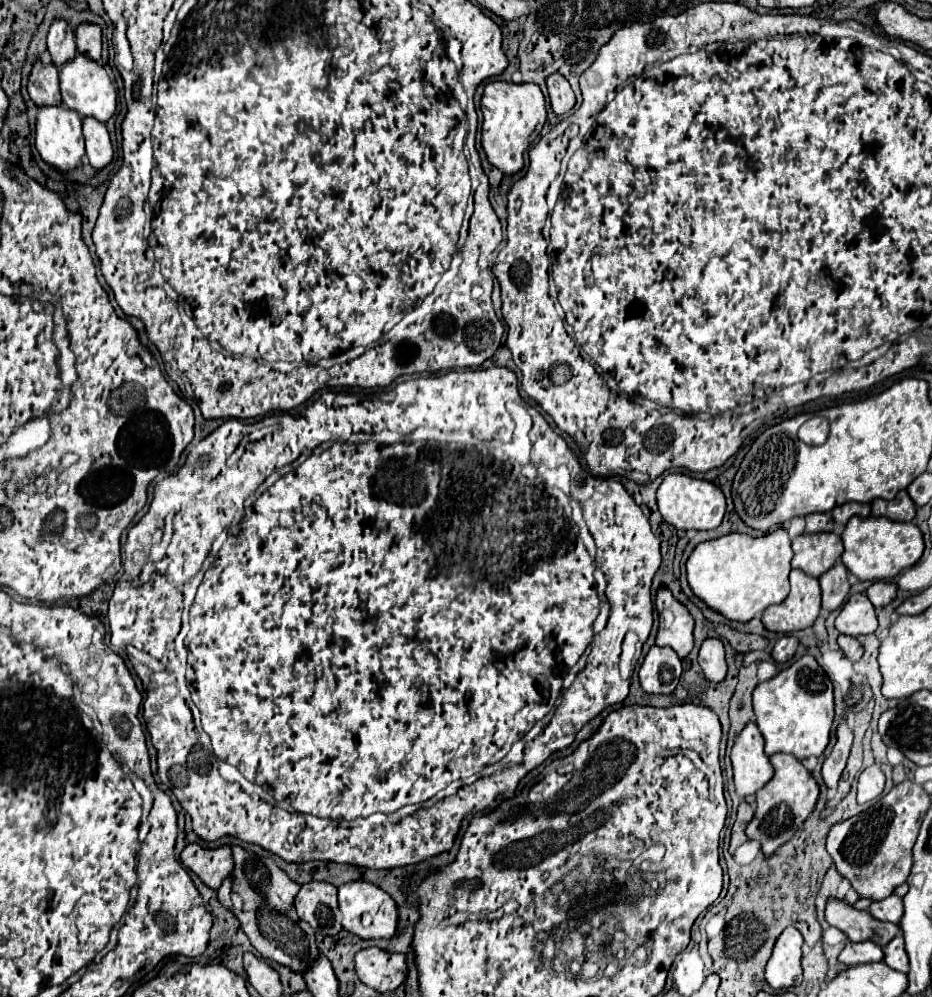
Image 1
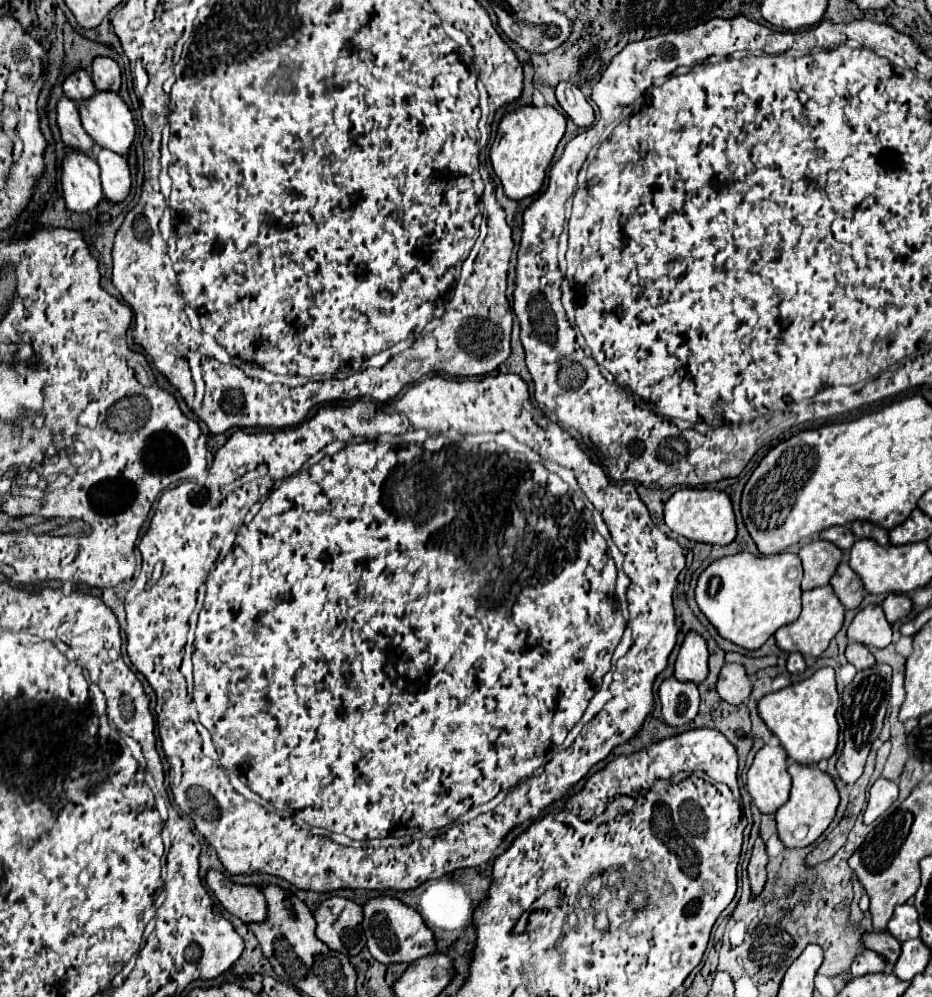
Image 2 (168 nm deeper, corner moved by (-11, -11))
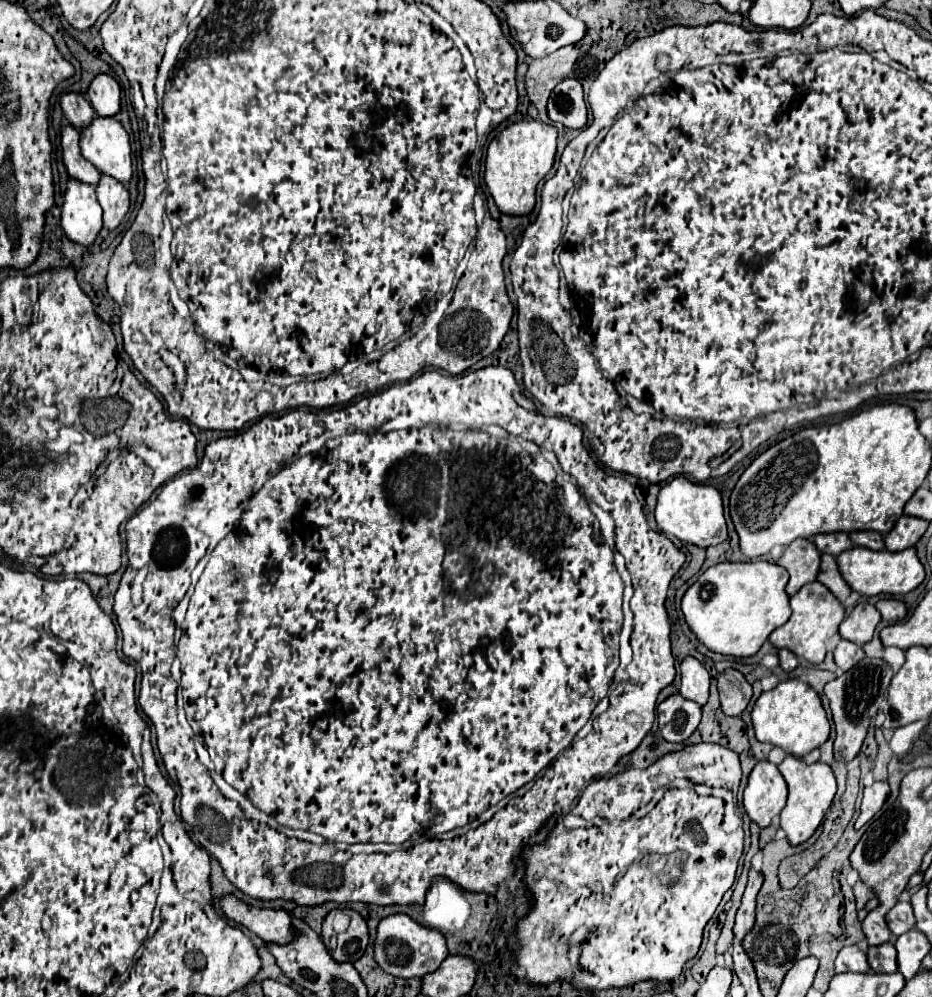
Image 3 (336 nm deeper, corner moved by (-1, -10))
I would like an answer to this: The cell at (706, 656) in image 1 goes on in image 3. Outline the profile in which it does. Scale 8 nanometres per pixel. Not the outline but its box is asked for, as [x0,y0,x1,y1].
[717,668,753,716]

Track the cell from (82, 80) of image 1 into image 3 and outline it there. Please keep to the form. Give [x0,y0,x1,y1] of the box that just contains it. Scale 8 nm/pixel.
[79,116,131,184]

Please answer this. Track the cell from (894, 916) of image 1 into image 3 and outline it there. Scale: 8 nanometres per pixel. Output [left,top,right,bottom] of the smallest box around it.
[887,902,915,938]

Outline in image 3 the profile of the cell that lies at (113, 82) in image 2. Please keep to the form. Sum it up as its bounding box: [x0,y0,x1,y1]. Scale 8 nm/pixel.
[87,74,119,116]

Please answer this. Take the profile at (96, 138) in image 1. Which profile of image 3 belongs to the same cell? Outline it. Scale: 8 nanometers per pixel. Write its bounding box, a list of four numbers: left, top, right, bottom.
[97,174,129,230]

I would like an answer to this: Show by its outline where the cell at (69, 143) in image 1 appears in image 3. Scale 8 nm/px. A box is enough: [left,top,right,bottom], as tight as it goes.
[61,178,101,246]

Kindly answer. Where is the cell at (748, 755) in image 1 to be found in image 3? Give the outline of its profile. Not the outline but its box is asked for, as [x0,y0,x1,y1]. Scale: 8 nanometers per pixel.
[743,760,787,828]

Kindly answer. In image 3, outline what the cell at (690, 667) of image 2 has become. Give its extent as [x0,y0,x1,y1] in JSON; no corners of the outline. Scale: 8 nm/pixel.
[679,656,709,704]

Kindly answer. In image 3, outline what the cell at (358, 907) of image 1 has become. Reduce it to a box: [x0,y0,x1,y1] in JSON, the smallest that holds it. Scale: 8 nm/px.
[373,914,449,978]

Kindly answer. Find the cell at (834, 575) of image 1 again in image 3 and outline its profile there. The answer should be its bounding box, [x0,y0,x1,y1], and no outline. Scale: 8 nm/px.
[817,554,851,602]

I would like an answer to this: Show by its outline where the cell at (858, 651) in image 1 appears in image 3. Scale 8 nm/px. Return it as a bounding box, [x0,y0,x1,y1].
[833,640,865,670]

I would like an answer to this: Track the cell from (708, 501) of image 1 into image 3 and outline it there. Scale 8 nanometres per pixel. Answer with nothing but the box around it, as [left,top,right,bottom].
[655,476,727,548]

